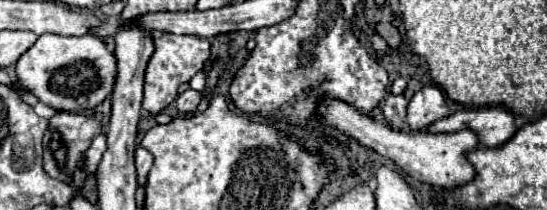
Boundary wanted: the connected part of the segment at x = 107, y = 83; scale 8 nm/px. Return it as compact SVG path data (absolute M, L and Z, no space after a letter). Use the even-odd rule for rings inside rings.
M46 33L18 59L16 75L18 83L44 105L56 111L78 113L94 109L112 93L116 81L116 57L106 51L106 45L94 35L64 37Z

